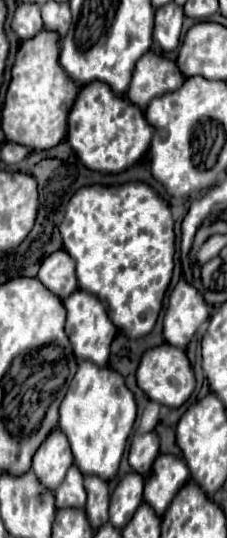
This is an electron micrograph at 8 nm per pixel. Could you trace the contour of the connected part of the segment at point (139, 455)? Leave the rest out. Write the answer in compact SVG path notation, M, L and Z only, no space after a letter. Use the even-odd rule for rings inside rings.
M155 430L145 434L133 434L127 460L135 472L147 476L151 472L151 464L157 458L157 454L159 454L159 438Z

